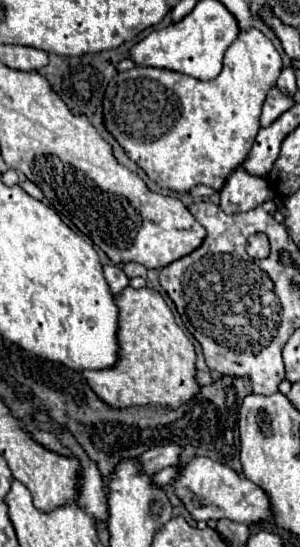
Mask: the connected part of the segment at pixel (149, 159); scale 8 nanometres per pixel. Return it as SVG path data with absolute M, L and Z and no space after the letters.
M241 31L225 53L223 71L211 81L199 81L177 71L155 67L133 67L117 73L113 81L109 81L109 89L105 89L103 123L125 149L127 157L135 161L159 187L175 193L187 193L195 185L207 185L221 191L229 173L245 161L249 149L253 147L253 137L257 137L261 129L259 117L263 101L275 85L281 67L283 63L279 51L261 31Z

